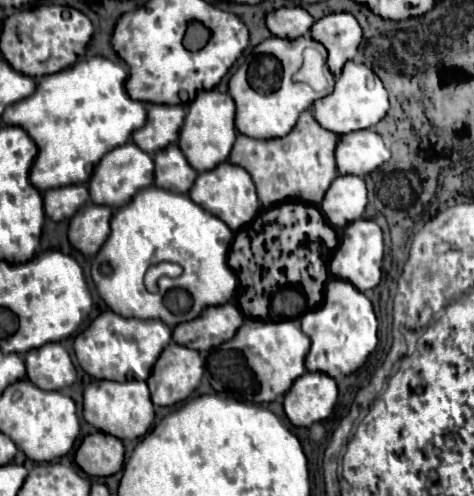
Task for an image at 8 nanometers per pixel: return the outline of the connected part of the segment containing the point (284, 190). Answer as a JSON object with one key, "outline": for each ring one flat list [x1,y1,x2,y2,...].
{"outline":[[302,112,296,128,280,140,256,140,238,134,228,160,232,164,240,164,252,176,264,208,286,202,288,198,318,206,332,180,338,176,334,160,336,142,338,136,330,130,324,130,312,112]]}

